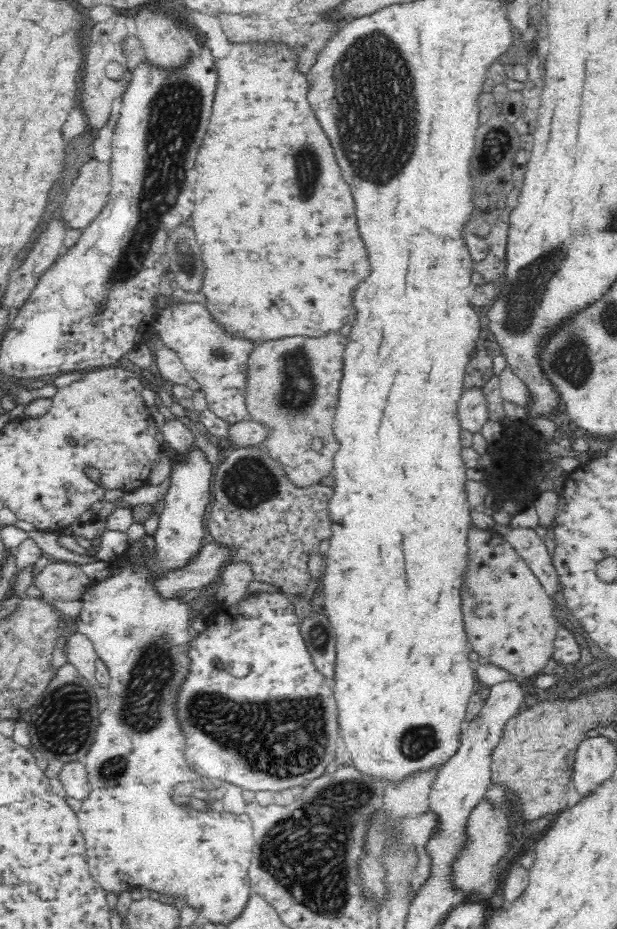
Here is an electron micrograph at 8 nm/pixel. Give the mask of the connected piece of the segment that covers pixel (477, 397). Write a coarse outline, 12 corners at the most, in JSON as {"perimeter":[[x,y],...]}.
{"perimeter":[[467,387],[460,400],[463,429],[480,433],[490,418],[484,387]]}

